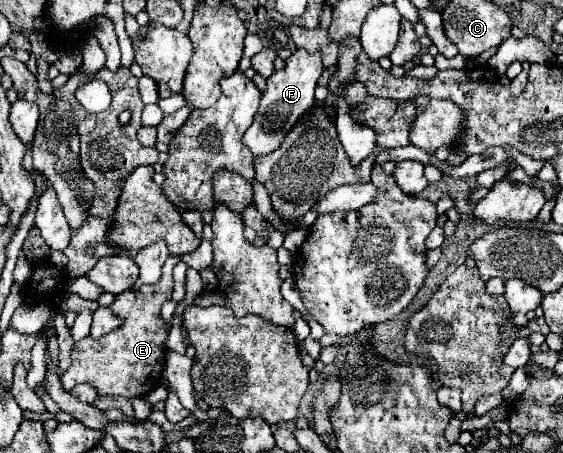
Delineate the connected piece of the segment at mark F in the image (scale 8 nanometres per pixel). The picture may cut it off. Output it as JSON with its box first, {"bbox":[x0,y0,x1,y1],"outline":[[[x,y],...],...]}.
{"bbox":[243,49,323,157],"outline":[[[295,49],[291,53],[291,57],[285,61],[285,67],[281,71],[275,71],[269,79],[267,79],[267,89],[261,97],[261,105],[259,105],[259,111],[253,119],[253,125],[245,131],[243,135],[243,141],[245,145],[251,149],[251,153],[257,157],[257,155],[267,155],[271,151],[275,151],[281,141],[283,141],[283,135],[297,123],[297,119],[307,111],[311,109],[315,97],[313,97],[313,91],[315,91],[315,85],[317,85],[317,79],[321,77],[323,73],[323,63],[321,63],[321,55],[319,51],[315,53],[309,53],[307,49]]]}

